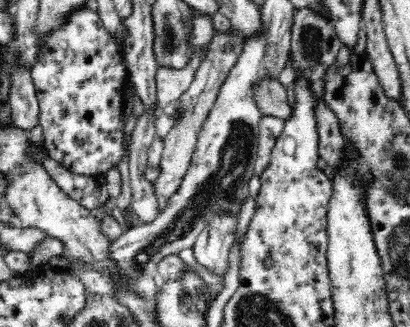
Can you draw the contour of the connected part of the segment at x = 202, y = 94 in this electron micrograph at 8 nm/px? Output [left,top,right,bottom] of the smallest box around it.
[153,30,245,207]

